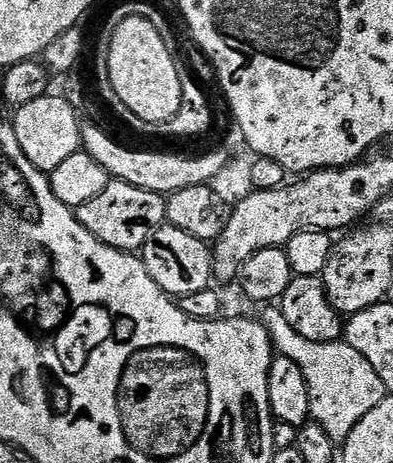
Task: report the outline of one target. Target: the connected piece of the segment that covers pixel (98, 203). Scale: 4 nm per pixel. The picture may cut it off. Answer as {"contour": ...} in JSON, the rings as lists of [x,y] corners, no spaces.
{"contour":[[[111,180],[100,195],[88,199],[88,203],[80,203],[76,210],[80,227],[84,231],[96,235],[100,243],[122,253],[137,254],[151,244],[156,231],[167,224],[167,198],[160,193],[144,191],[144,187],[132,187],[132,183]]]}

